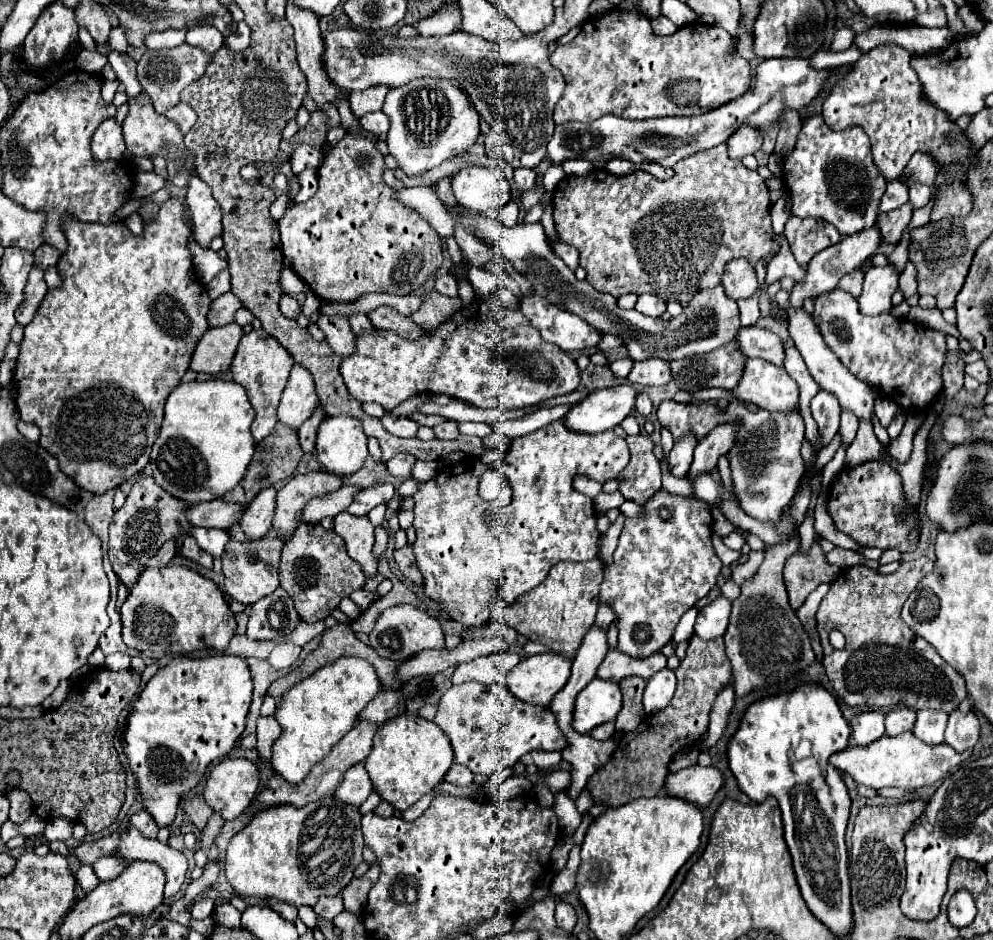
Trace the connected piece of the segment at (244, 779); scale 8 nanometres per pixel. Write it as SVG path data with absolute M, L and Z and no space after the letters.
M225 759L209 773L203 797L223 819L237 819L259 787L259 769L247 759Z

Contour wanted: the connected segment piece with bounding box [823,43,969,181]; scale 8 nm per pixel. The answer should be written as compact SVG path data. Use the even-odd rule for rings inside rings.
M885 43L861 55L853 69L833 87L823 103L825 123L833 131L861 127L871 139L873 157L887 181L899 179L909 159L917 151L933 155L941 167L969 155L969 143L957 123L949 121L943 111L925 103L917 73L909 65L911 53L895 43Z

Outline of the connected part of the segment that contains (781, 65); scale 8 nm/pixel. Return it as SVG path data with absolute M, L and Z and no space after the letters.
M765 59L755 69L755 87L747 91L743 97L707 111L695 117L663 117L663 119L641 119L629 121L615 115L605 115L593 123L569 121L565 125L555 125L553 139L549 141L549 157L559 163L565 159L627 159L633 163L639 161L655 161L663 167L673 167L685 155L693 151L703 151L725 143L729 135L735 133L741 125L751 125L761 129L763 125L771 125L779 121L783 109L803 109L809 105L821 87L825 85L827 71L815 71L809 67L809 59Z

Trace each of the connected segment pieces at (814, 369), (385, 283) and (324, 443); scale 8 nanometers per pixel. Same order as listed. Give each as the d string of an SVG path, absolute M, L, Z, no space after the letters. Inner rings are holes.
M781 289L781 291L775 295L775 303L787 311L789 337L793 339L795 347L797 347L799 353L803 355L803 359L805 359L805 363L807 363L807 369L809 369L809 373L813 375L813 379L819 383L819 387L825 389L825 391L831 391L833 395L837 395L841 407L853 411L859 419L861 419L861 417L871 419L871 415L873 415L873 403L875 403L875 399L879 397L879 391L877 391L873 385L869 385L869 383L857 379L857 377L837 359L837 355L833 355L833 351L829 351L829 347L827 347L827 343L823 341L821 331L817 329L813 317L811 317L803 307L795 309L795 307L789 305L789 291Z
M361 129L359 135L347 133L335 147L329 147L323 157L323 163L317 169L317 193L307 203L291 205L285 217L279 221L283 253L291 259L291 269L301 275L301 279L305 279L305 283L321 299L347 303L373 291L411 295L419 291L425 281L431 279L441 267L443 247L439 233L413 207L403 205L397 199L393 187L385 185L385 155L379 153L377 141L377 135L371 135L369 131ZM361 153L367 153L371 157L371 161L363 167L359 167L355 161L355 157Z
M325 417L317 431L317 459L325 471L349 475L363 467L367 459L367 435L355 417Z

